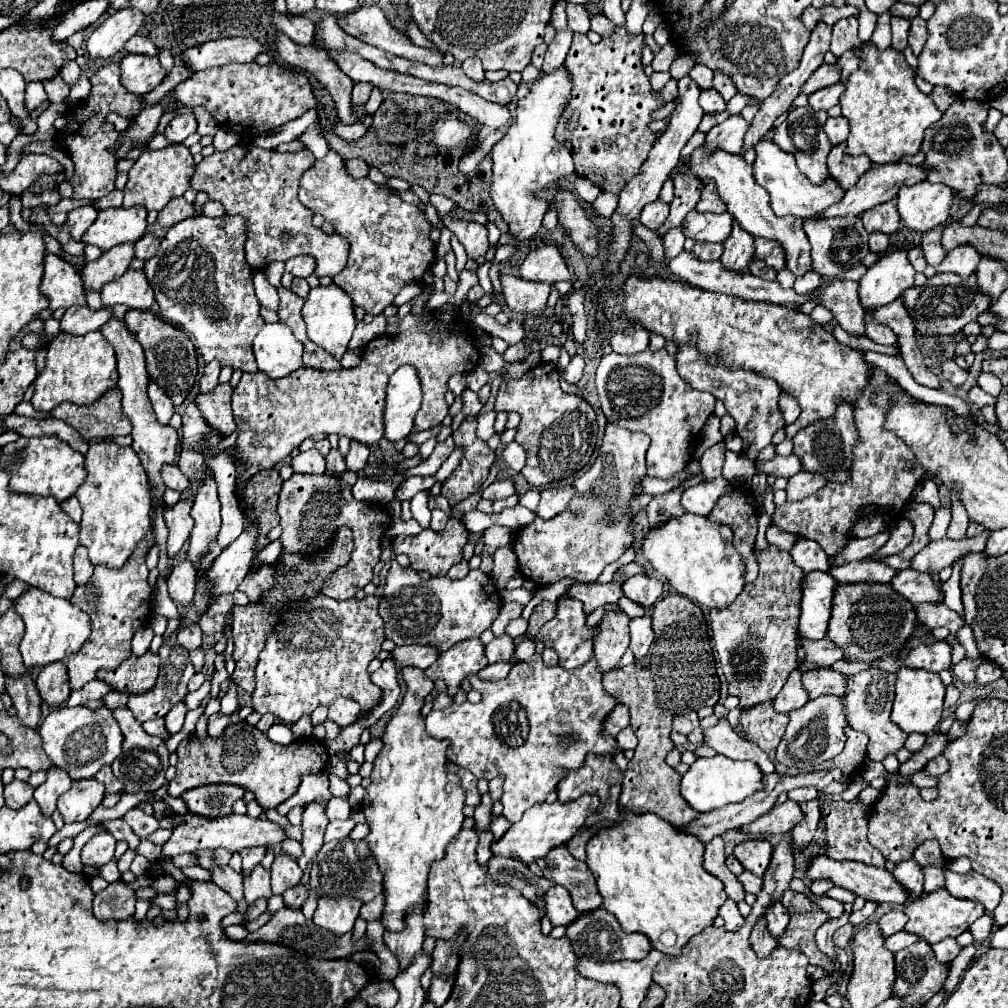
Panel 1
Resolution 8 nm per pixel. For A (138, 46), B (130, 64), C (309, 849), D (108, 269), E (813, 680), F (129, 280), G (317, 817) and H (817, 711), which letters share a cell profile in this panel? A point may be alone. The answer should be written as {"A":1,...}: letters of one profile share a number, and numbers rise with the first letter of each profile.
{"A":1,"B":2,"C":3,"D":4,"E":5,"F":6,"G":3,"H":7}

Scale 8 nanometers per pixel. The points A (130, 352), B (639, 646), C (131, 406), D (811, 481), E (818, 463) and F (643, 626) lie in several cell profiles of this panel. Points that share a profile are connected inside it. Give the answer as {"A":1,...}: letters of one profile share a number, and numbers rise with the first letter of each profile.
{"A":1,"B":2,"C":1,"D":3,"E":4,"F":2}

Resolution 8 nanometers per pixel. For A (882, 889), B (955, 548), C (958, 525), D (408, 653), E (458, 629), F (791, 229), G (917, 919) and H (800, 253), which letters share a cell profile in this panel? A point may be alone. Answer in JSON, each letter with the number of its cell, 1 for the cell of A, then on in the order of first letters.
{"A":1,"B":2,"C":3,"D":4,"E":5,"F":6,"G":7,"H":6}

